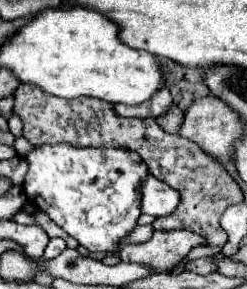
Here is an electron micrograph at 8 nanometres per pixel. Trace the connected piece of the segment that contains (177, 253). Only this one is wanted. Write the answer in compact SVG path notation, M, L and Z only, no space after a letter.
M190 230L154 232L148 242L124 244L118 252L124 262L140 262L152 266L156 272L170 272L182 262L192 248L204 246L204 236Z

